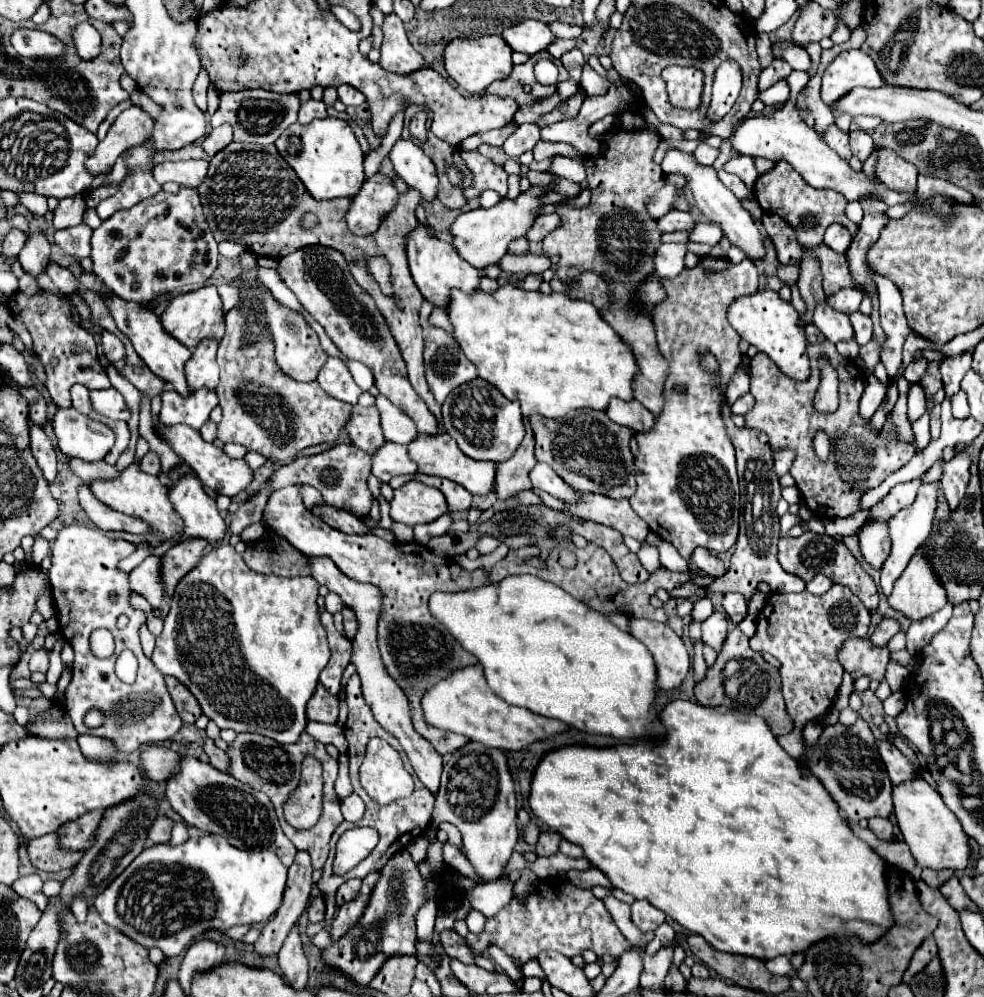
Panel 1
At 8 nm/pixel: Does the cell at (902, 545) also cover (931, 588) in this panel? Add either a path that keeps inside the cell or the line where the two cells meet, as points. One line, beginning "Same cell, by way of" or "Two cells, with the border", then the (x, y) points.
Two cells, with the border (888, 597), (891, 595), (894, 583), (903, 574), (911, 558), (923, 546)

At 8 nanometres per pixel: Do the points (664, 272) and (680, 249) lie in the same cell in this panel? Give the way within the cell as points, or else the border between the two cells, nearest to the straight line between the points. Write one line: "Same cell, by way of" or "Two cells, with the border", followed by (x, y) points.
Same cell, by way of (672, 261)

